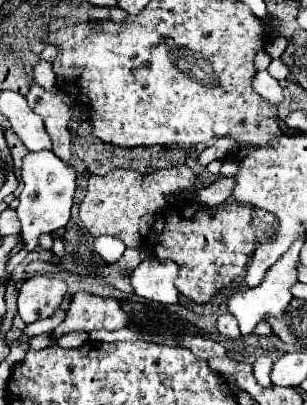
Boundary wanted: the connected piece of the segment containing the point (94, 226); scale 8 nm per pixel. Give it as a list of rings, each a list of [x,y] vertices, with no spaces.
[[[187,165],[161,169],[151,175],[141,175],[131,169],[113,169],[107,175],[91,175],[87,193],[79,205],[79,217],[89,235],[111,235],[125,243],[127,249],[141,249],[143,237],[139,235],[139,219],[145,213],[155,215],[169,203],[169,195],[179,191],[195,191],[195,173]]]

